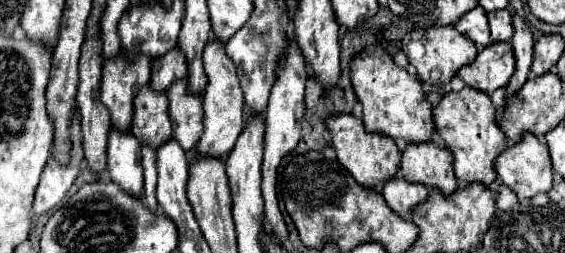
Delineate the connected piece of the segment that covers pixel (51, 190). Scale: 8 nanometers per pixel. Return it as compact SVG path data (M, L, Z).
M75 115L73 123L71 123L71 139L73 139L73 149L71 149L69 165L59 165L55 159L49 159L41 173L41 181L35 191L35 201L33 201L35 215L43 215L43 213L55 209L63 201L63 197L67 195L69 187L73 185L73 181L79 173L79 163L83 161L79 115Z

